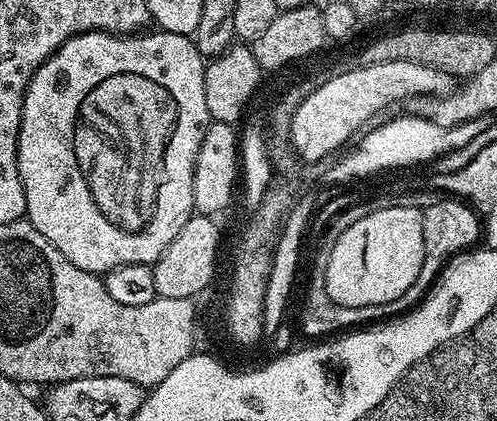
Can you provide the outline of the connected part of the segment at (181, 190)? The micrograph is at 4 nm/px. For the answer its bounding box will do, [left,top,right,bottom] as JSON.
[16,30,210,274]

